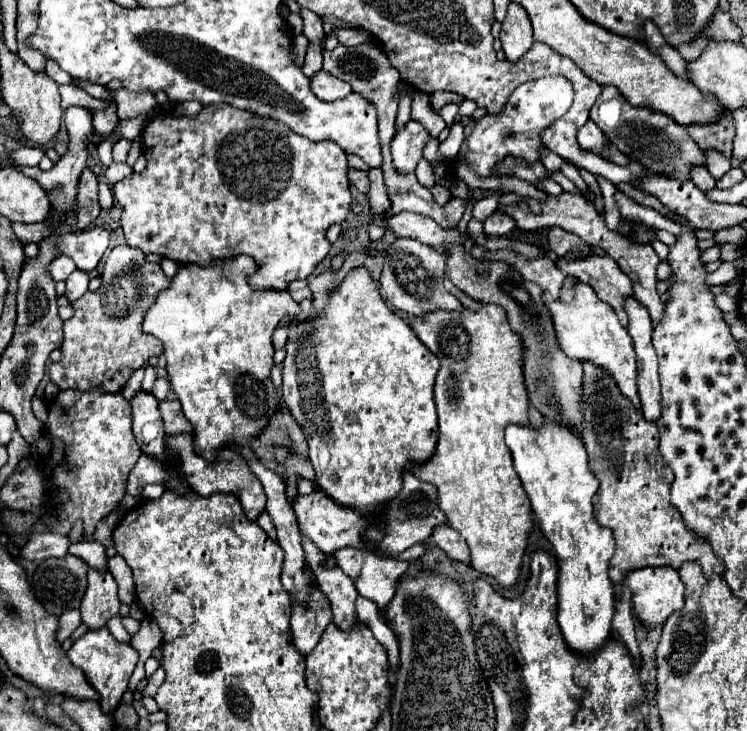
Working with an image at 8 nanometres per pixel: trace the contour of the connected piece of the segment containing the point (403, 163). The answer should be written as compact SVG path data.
M415 119L407 121L403 127L397 127L395 137L391 139L393 165L399 175L413 173L417 163L423 157L423 147L429 141L429 131Z

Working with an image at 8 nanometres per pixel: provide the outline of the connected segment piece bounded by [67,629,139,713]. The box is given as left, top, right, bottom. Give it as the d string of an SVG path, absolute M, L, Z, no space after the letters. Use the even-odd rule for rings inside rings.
M103 629L103 633L85 633L81 639L77 639L71 649L67 651L71 663L75 667L79 667L89 685L99 693L99 705L101 705L101 711L103 713L113 713L117 709L117 705L121 703L121 697L123 693L127 691L127 685L129 685L129 677L135 669L135 663L139 659L137 651L127 645L127 643L119 643L111 633L109 629Z

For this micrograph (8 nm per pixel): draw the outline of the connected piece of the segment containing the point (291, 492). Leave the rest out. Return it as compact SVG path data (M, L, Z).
M289 455L287 463L285 463L285 473L287 473L287 497L289 501L293 501L295 493L297 493L297 487L295 487L295 479L301 475L305 479L313 479L313 469L311 469L311 463L309 461L303 461L295 455Z

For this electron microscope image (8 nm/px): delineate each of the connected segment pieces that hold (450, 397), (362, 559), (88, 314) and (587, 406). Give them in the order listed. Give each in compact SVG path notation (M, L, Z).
M479 303L477 311L469 307L463 307L461 311L437 309L423 317L413 317L411 327L427 349L441 361L435 381L435 405L439 413L437 447L427 461L411 465L411 473L437 489L439 509L447 515L447 523L457 529L469 545L471 567L483 575L495 577L499 585L511 587L519 577L521 557L533 527L529 517L529 499L513 469L511 451L503 439L503 431L509 423L529 423L523 383L525 347L521 337L511 331L505 309L489 303Z
M352 547L342 548L339 553L335 553L335 559L337 559L337 565L355 581L355 587L357 587L359 595L365 597L365 599L371 599L373 603L377 603L379 616L386 624L389 624L381 611L395 597L397 585L399 585L401 577L405 575L405 571L409 569L409 563L407 561L399 561L395 557L383 557L383 555L377 555L373 551L361 551L361 549Z
M129 245L115 247L105 261L103 275L101 275L101 287L95 293L87 291L79 301L73 303L75 315L67 319L63 325L63 333L65 333L63 343L61 343L63 357L59 363L51 363L49 367L51 381L59 385L59 389L71 389L71 387L91 389L91 385L103 385L103 389L107 391L121 391L135 369L145 365L153 355L163 353L161 343L155 337L145 335L141 329L141 323L143 323L143 317L149 305L153 305L157 293L167 289L167 285L169 285L169 277L163 273L161 265L149 263L141 249L135 249Z
M583 361L583 443L589 453L589 469L599 479L599 491L595 495L595 519L615 535L615 553L609 561L609 577L619 583L631 569L647 565L679 565L687 559L699 561L705 555L705 563L699 563L703 573L723 573L723 565L715 557L713 549L699 541L683 525L681 513L669 501L671 471L661 477L655 467L655 449L659 433L653 421L647 421L639 407L635 407L617 387L611 375L591 361Z

